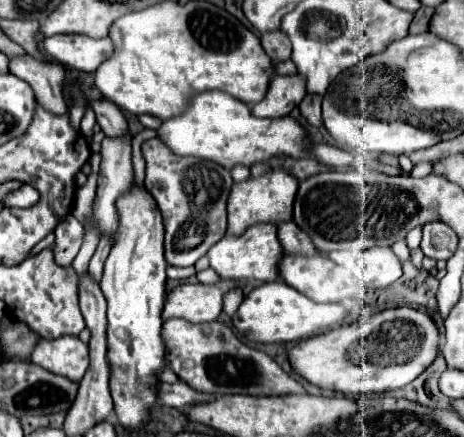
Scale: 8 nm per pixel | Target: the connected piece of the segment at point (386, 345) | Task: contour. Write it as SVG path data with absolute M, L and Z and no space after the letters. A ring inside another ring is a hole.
M401 306L301 340L289 350L289 362L313 386L341 394L383 394L413 382L435 360L437 342L439 330L429 314Z

